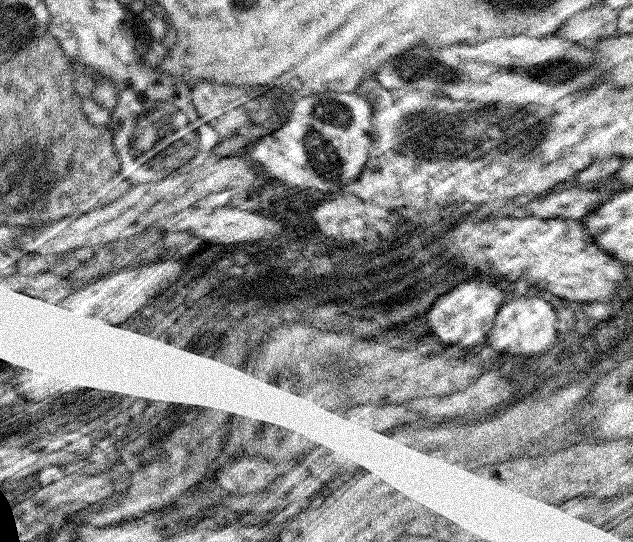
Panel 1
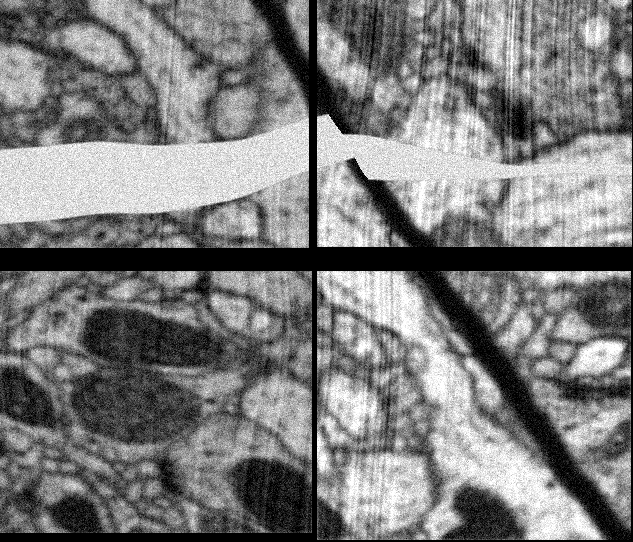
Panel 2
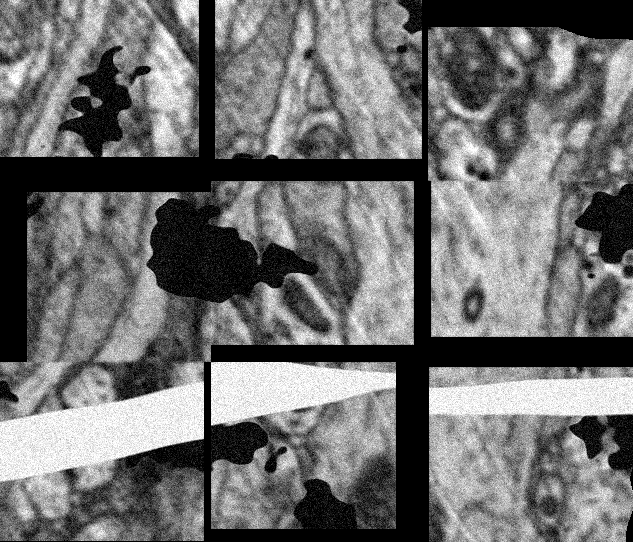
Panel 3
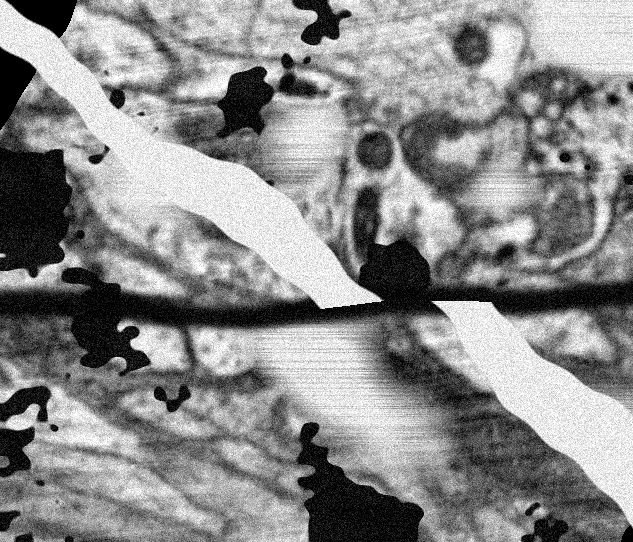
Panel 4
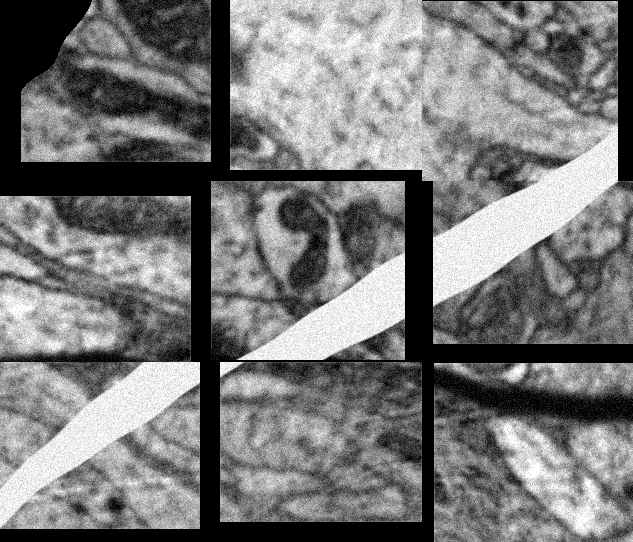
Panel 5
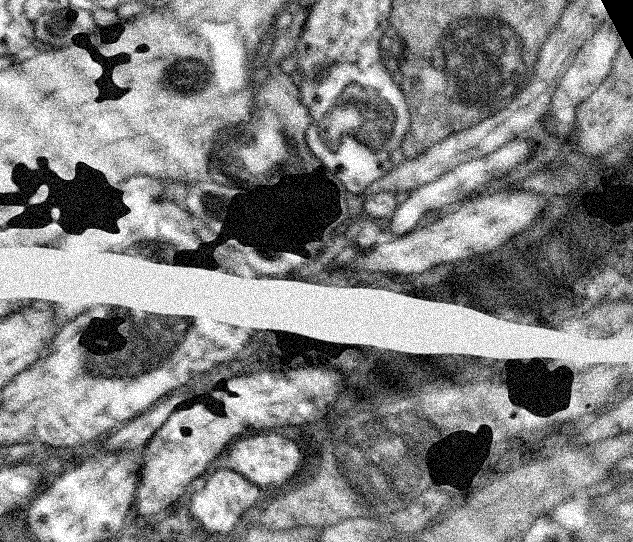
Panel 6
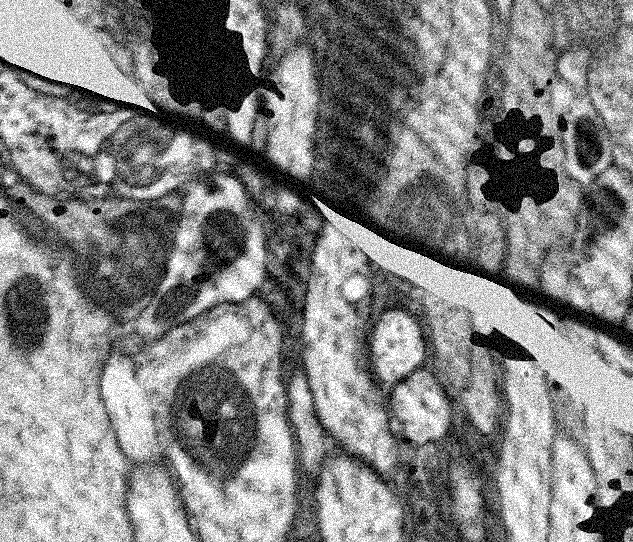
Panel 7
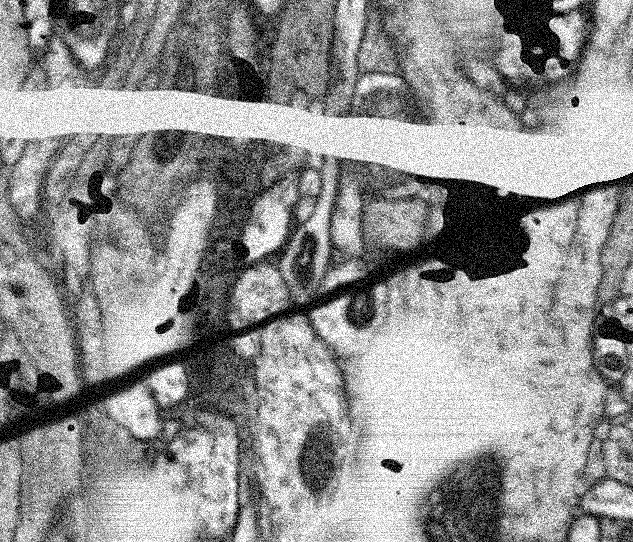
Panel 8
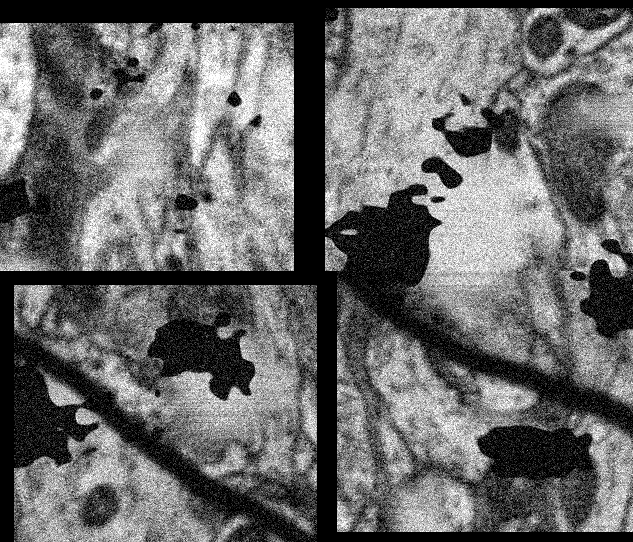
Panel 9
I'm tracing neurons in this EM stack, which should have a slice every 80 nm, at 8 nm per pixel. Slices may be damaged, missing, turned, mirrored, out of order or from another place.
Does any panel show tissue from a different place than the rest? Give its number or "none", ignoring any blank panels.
2

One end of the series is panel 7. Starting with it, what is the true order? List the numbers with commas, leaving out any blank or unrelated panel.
7, 6, 4, 9, 1, 5, 8, 3

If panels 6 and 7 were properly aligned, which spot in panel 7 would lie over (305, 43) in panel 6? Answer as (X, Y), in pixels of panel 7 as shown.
(42, 173)

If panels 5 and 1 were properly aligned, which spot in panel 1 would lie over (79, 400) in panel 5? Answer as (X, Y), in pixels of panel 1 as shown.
(515, 415)

